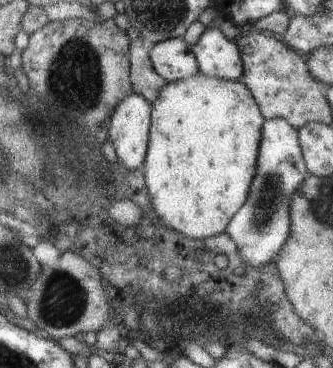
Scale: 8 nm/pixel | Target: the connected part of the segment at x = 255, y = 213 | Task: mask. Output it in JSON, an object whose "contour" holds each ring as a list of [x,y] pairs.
{"contour":[[[264,119],[255,176],[247,200],[227,225],[226,232],[242,252],[242,259],[259,268],[276,260],[281,244],[291,228],[290,202],[297,188],[309,174],[298,141],[298,130],[285,119]]]}

